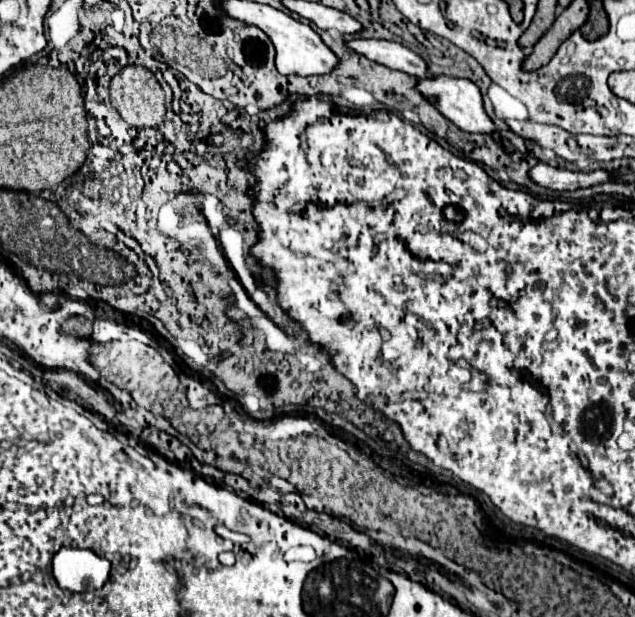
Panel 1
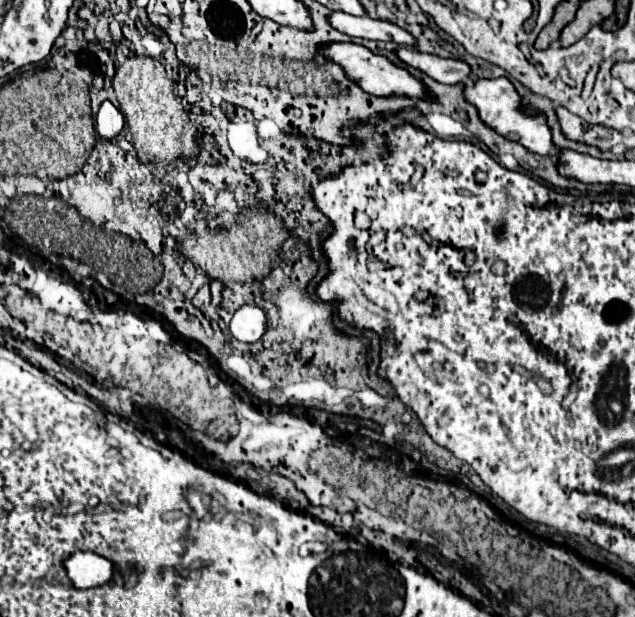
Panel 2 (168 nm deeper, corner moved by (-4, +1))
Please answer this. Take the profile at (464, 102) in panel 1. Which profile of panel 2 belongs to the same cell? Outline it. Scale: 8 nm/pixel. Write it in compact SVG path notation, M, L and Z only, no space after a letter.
M495 78L495 80L477 80L471 86L463 86L463 96L465 100L477 108L477 114L483 124L487 124L491 130L495 130L499 136L519 142L527 150L535 154L549 154L553 150L551 142L551 132L545 124L545 116L527 116L519 110L519 96L511 82L507 78Z

